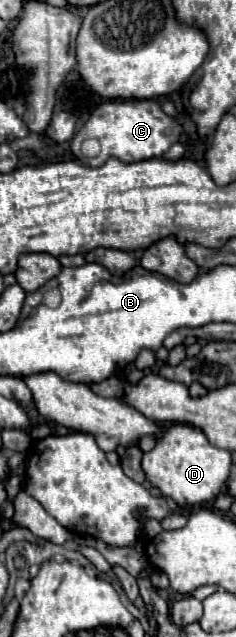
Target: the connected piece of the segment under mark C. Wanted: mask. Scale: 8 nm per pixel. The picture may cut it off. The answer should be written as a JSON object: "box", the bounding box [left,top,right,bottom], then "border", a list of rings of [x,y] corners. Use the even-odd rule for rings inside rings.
{"box":[71,99,183,166],"border":[[[113,99],[97,106],[85,126],[75,134],[71,142],[73,154],[87,166],[101,166],[107,158],[119,158],[121,162],[139,162],[143,158],[163,156],[183,134],[181,124],[167,116],[156,100]],[[85,138],[97,138],[101,152],[97,158],[83,158],[81,142]]]}

